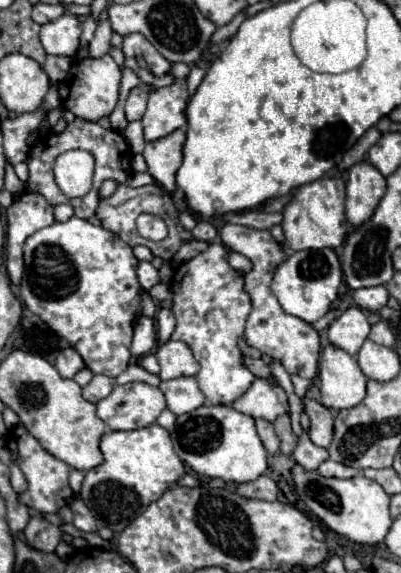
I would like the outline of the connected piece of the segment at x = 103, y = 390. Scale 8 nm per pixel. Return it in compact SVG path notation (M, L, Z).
M93 376L93 380L83 388L83 398L97 404L101 398L109 396L113 388L113 380L109 376Z

